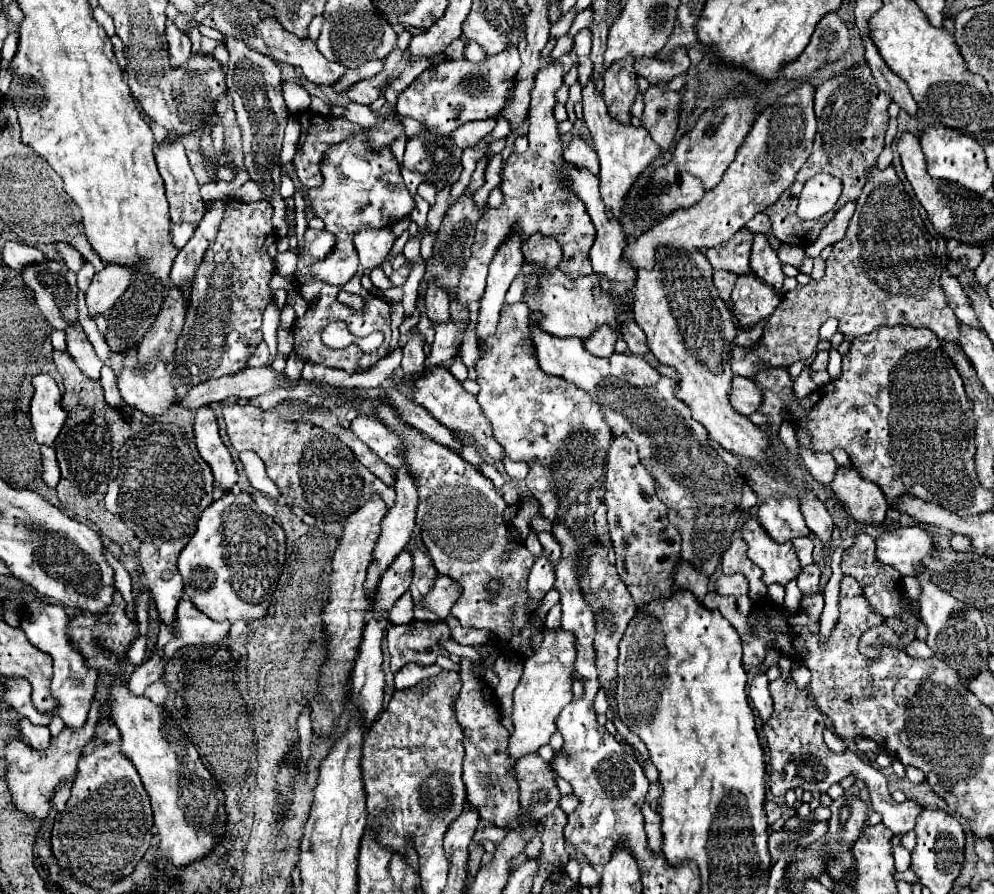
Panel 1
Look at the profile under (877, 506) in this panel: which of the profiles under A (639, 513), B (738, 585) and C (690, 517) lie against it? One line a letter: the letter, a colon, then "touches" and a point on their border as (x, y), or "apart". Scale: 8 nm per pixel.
A: apart
B: apart
C: apart

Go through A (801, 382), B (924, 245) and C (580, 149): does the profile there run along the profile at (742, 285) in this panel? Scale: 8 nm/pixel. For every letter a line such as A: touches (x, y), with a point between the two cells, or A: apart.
A: apart
B: touches (776, 307)
C: apart

